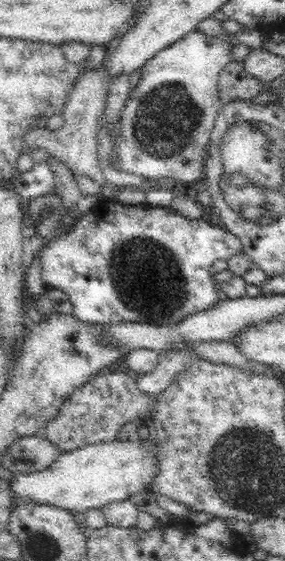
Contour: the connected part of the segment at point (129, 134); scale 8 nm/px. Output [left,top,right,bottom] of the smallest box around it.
[108,28,233,184]

